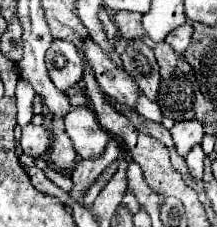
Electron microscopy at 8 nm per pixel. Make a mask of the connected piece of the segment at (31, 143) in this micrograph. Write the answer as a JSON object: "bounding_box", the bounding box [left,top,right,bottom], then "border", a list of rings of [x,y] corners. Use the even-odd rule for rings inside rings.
{"bounding_box":[20,125,52,159],"border":[[[26,125],[22,127],[22,139],[20,145],[24,149],[24,153],[32,159],[44,157],[50,151],[52,145],[52,137],[48,133],[48,129],[44,125]]]}

